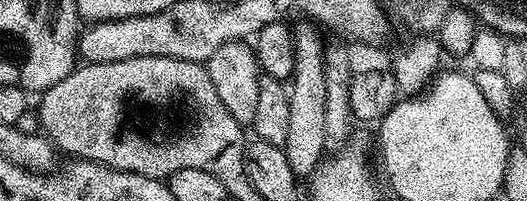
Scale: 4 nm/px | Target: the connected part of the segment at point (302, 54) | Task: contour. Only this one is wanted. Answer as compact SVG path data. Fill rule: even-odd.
M310 21L303 22L294 31L295 36L295 73L289 86L291 107L289 108L289 140L283 151L289 160L289 168L293 168L296 178L303 180L315 173L320 162L324 161L323 149L329 146L325 132L325 68L323 51L325 41L314 30Z

